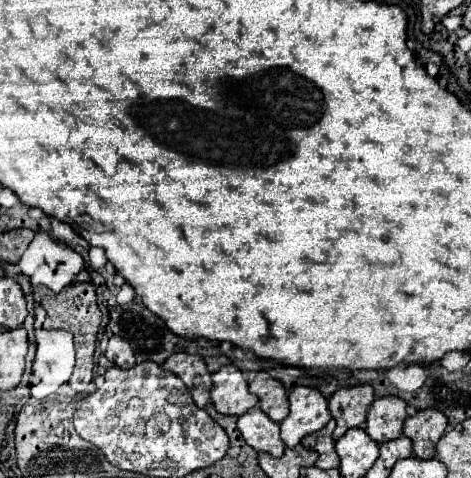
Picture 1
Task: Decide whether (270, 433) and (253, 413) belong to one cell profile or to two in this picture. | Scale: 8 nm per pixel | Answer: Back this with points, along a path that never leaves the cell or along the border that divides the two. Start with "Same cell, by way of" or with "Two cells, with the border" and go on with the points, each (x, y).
Same cell, by way of (264, 421)

